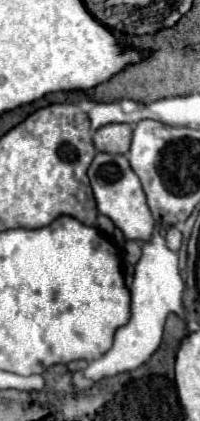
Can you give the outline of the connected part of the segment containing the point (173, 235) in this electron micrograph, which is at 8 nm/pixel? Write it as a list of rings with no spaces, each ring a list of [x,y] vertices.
[[[170,226],[168,232],[166,232],[166,244],[168,244],[168,248],[172,248],[176,252],[180,248],[180,242],[182,242],[180,230],[176,226]]]

